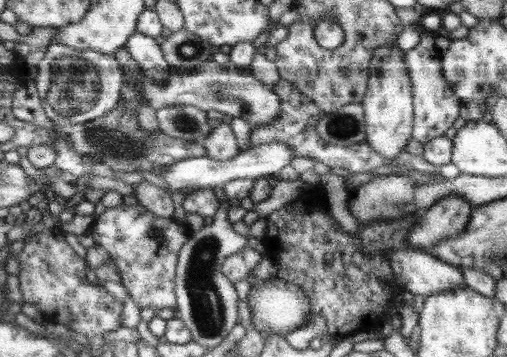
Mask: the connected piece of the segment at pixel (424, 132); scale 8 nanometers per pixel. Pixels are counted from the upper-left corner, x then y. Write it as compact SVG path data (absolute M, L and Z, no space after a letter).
M424 33L420 42L413 48L406 50L404 62L408 66L412 86L413 101L413 132L412 138L423 145L436 137L442 137L452 127L454 121L460 117L460 107L463 100L452 89L442 73L442 60L436 48L432 35Z

